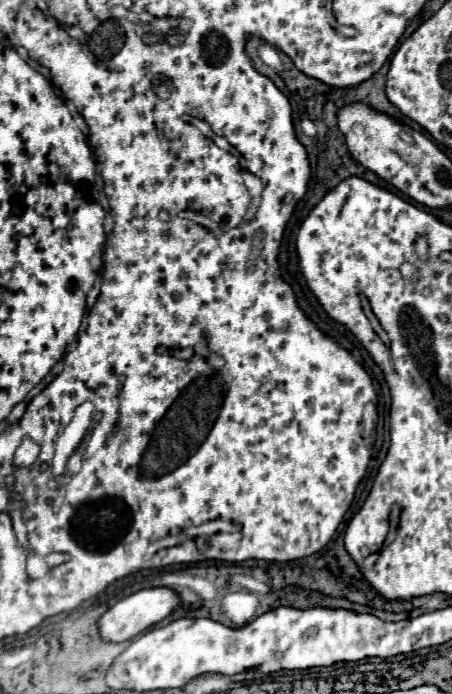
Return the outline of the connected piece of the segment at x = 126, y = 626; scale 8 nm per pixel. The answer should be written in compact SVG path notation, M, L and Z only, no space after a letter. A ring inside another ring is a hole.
M154 587L154 589L142 589L138 593L132 593L124 599L120 599L114 607L110 607L98 621L98 633L104 641L112 641L112 643L120 643L120 641L128 641L132 637L136 637L138 633L142 633L144 629L156 625L158 621L162 621L164 617L168 617L172 613L172 609L178 605L178 595L166 587Z

